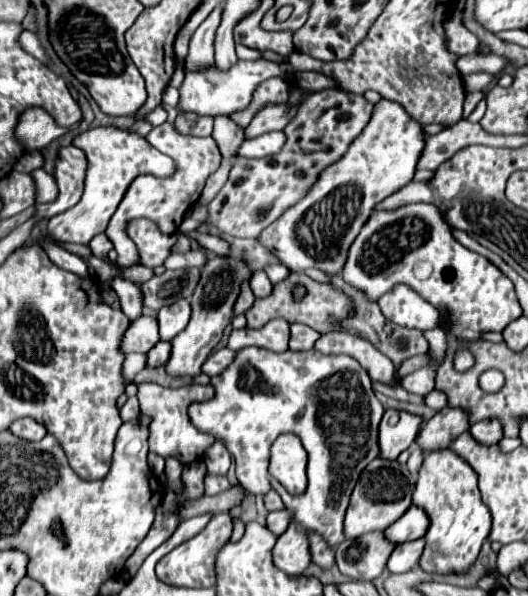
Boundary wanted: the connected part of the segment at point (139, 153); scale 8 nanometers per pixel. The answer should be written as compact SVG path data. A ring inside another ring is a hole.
M112 126L104 128L92 128L80 136L74 138L72 142L80 150L84 150L88 158L88 172L84 180L84 196L82 200L72 206L70 210L50 218L48 222L48 234L58 240L58 242L76 242L76 244L86 244L90 242L96 234L100 234L108 220L112 218L112 212L120 204L124 192L128 190L128 184L132 184L134 178L142 174L154 174L160 178L172 176L174 172L174 162L172 158L160 154L156 148L152 148L142 136L126 130L118 130Z

